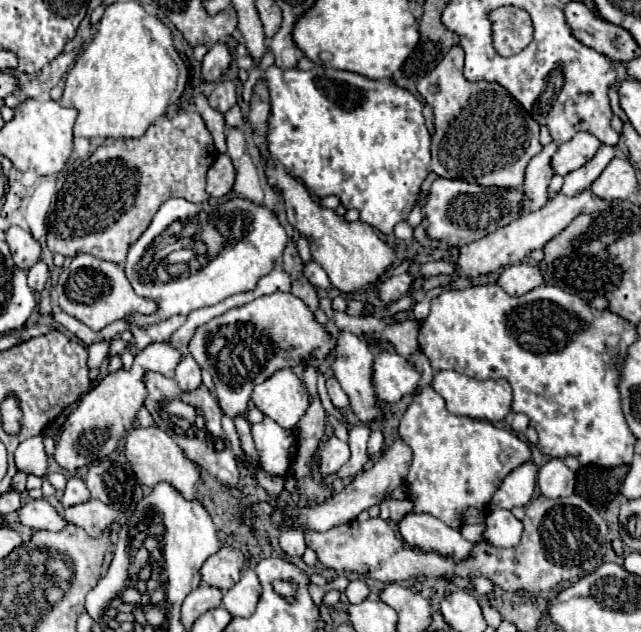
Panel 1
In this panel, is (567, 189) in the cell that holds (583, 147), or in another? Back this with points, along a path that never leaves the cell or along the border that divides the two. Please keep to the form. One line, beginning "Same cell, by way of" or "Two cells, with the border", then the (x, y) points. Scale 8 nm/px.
Two cells, with the border (564, 177), (566, 174), (578, 170), (578, 168), (582, 168), (584, 164), (590, 162), (603, 143)

